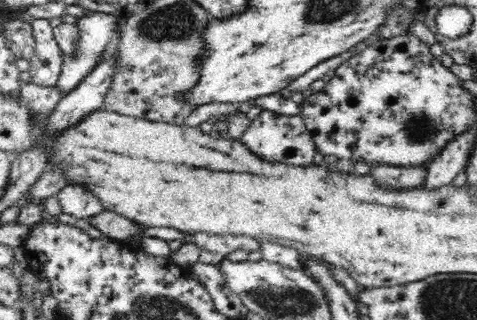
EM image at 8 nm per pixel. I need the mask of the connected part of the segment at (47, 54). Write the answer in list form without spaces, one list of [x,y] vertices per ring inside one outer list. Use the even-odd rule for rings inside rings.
[[[36,19],[30,23],[33,28],[33,57],[28,59],[30,75],[35,84],[56,85],[62,71],[64,58],[54,38],[48,19]]]

